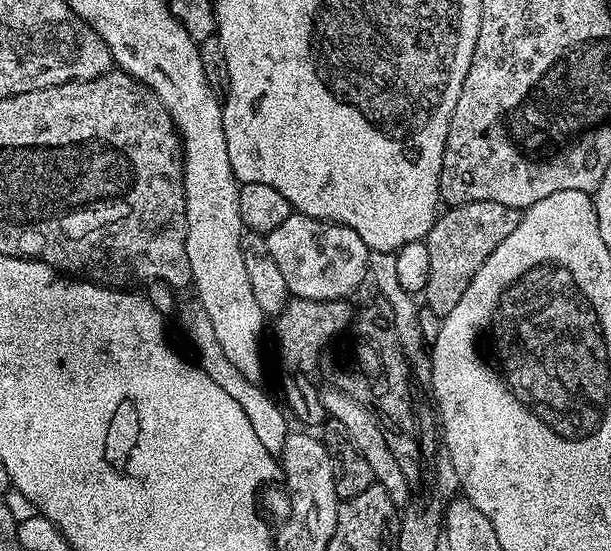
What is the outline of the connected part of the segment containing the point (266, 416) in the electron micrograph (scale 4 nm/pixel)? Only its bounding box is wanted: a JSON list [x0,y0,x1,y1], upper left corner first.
[175,298,289,456]

